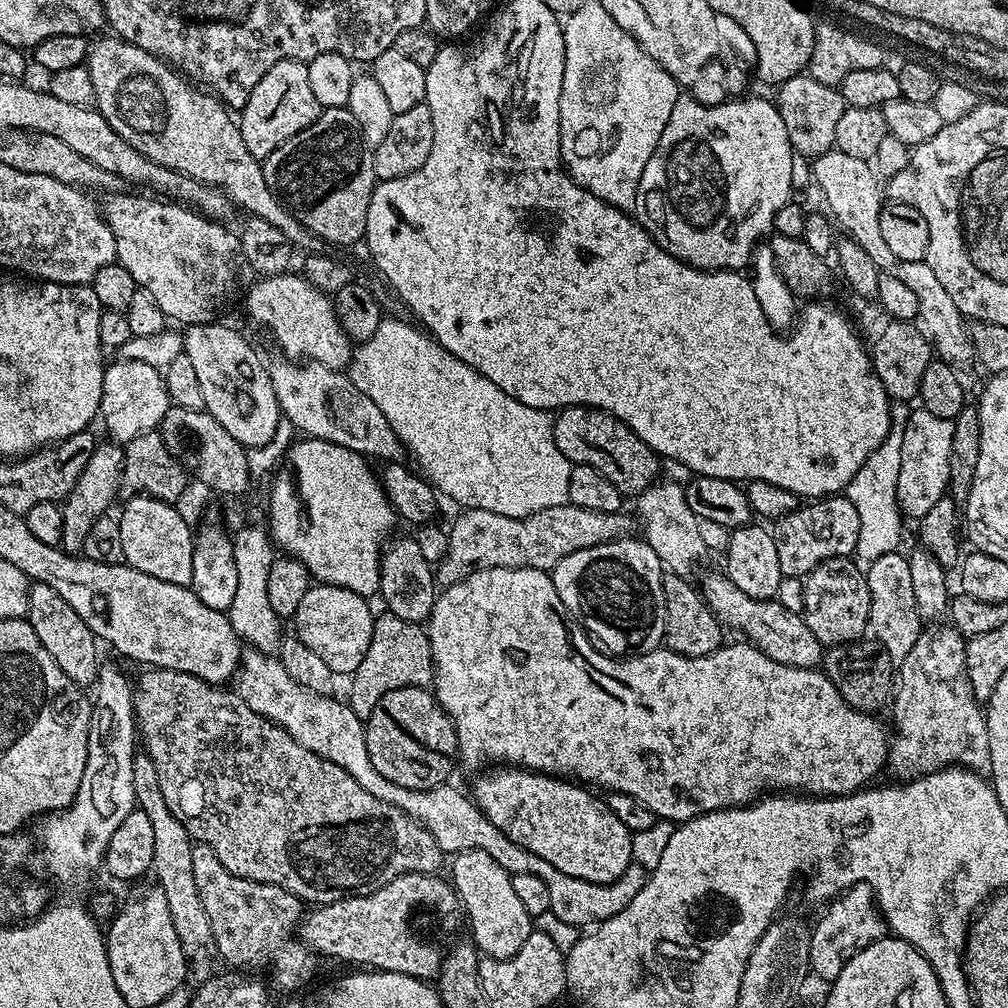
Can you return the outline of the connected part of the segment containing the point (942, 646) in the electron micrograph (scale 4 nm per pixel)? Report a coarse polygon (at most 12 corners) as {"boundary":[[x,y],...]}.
{"boundary":[[921,631],[899,664],[886,765],[991,777],[966,638]]}

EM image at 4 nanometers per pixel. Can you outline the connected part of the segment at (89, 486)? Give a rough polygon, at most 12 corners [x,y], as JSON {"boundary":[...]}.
{"boundary":[[97,443],[62,502],[65,552],[86,534],[121,495],[124,450]]}

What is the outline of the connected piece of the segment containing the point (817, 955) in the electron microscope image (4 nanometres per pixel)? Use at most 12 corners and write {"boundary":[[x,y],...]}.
{"boundary":[[869,884],[850,886],[810,928],[825,982],[885,936]]}

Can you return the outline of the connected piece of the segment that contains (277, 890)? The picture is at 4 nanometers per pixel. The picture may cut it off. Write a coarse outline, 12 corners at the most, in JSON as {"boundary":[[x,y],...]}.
{"boundary":[[193,843],[194,882],[216,952],[272,968],[292,994],[317,953],[294,933],[305,905],[282,886],[230,874]]}

